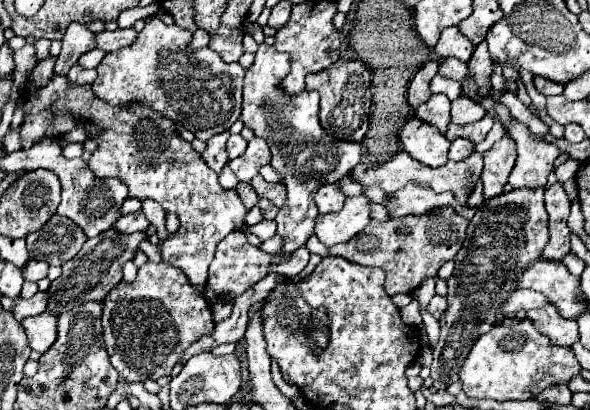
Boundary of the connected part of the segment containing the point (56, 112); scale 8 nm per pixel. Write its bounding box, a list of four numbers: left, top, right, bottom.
[20,76,248,290]

